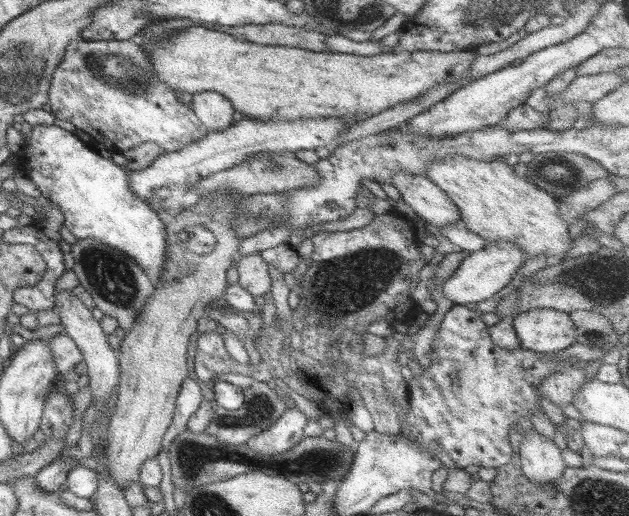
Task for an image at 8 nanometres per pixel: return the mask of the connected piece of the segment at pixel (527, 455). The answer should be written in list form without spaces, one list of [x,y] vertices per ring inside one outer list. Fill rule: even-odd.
[[[525,430],[524,438],[519,444],[518,455],[521,474],[535,486],[559,480],[566,467],[560,449],[553,441],[541,437],[534,430]]]

